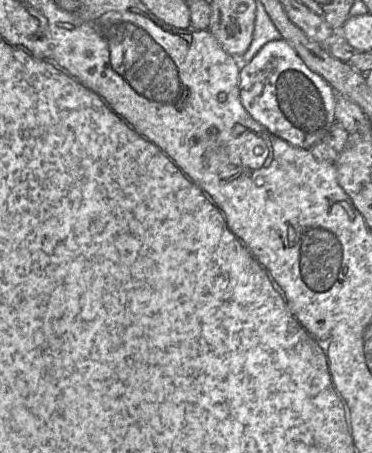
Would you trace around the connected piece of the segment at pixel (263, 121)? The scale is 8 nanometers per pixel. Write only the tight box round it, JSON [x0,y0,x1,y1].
[239,40,337,149]

